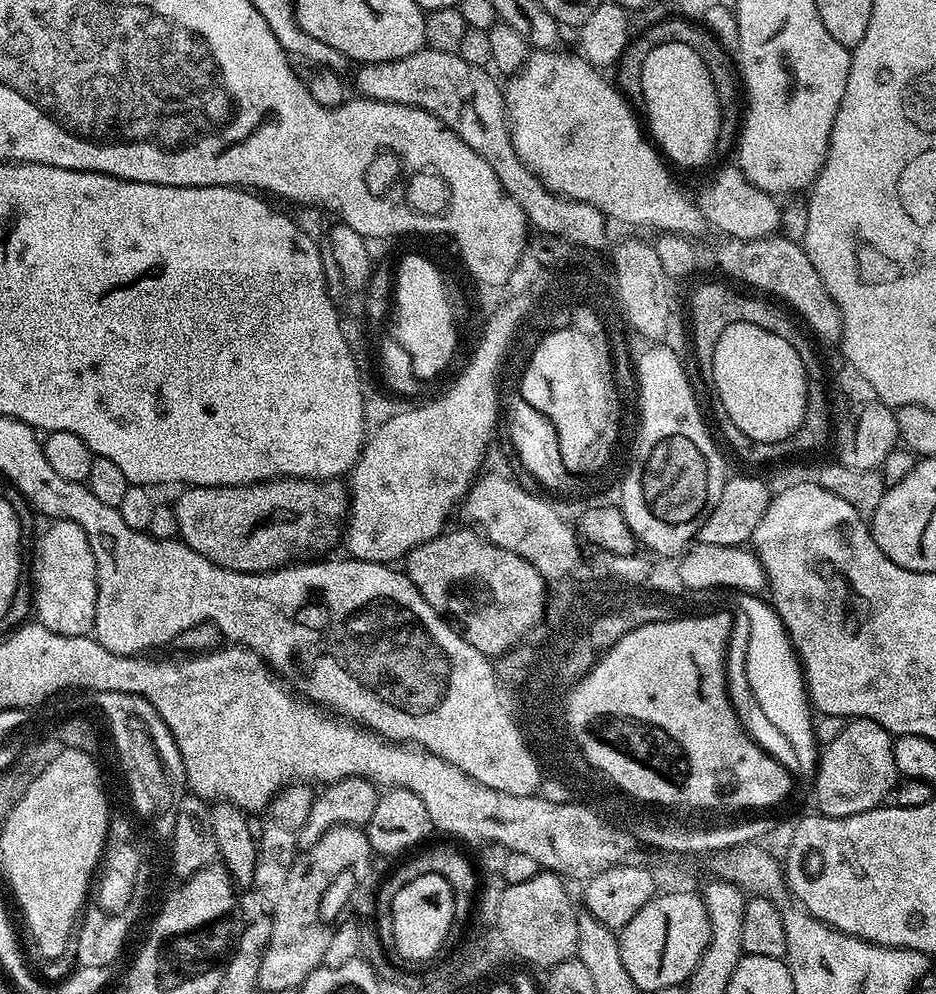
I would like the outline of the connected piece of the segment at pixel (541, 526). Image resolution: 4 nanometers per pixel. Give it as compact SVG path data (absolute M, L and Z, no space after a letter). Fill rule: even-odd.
M490 470L477 476L462 501L462 512L490 542L526 558L544 575L545 581L559 582L571 577L580 564L580 548L576 545L578 532L556 513L552 504L527 492L520 484ZM488 472L488 473L487 473ZM476 524L477 525L476 525Z

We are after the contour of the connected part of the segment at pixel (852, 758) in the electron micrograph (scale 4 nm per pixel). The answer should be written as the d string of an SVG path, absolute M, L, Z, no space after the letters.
M852 718L845 723L842 734L834 742L823 745L814 773L816 779L816 804L819 815L846 818L854 814L879 808L889 799L898 783L894 766L892 733L876 720Z

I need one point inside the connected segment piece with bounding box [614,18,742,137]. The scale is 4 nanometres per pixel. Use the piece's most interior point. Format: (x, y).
(628, 68)

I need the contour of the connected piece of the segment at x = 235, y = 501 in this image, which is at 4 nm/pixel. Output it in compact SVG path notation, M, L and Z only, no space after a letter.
M286 476L278 480L261 480L258 484L217 488L188 486L177 497L174 507L179 539L190 546L190 550L235 572L270 572L301 558L320 558L331 553L328 551L341 543L348 519L349 499L350 492L343 479L301 480L299 476Z

